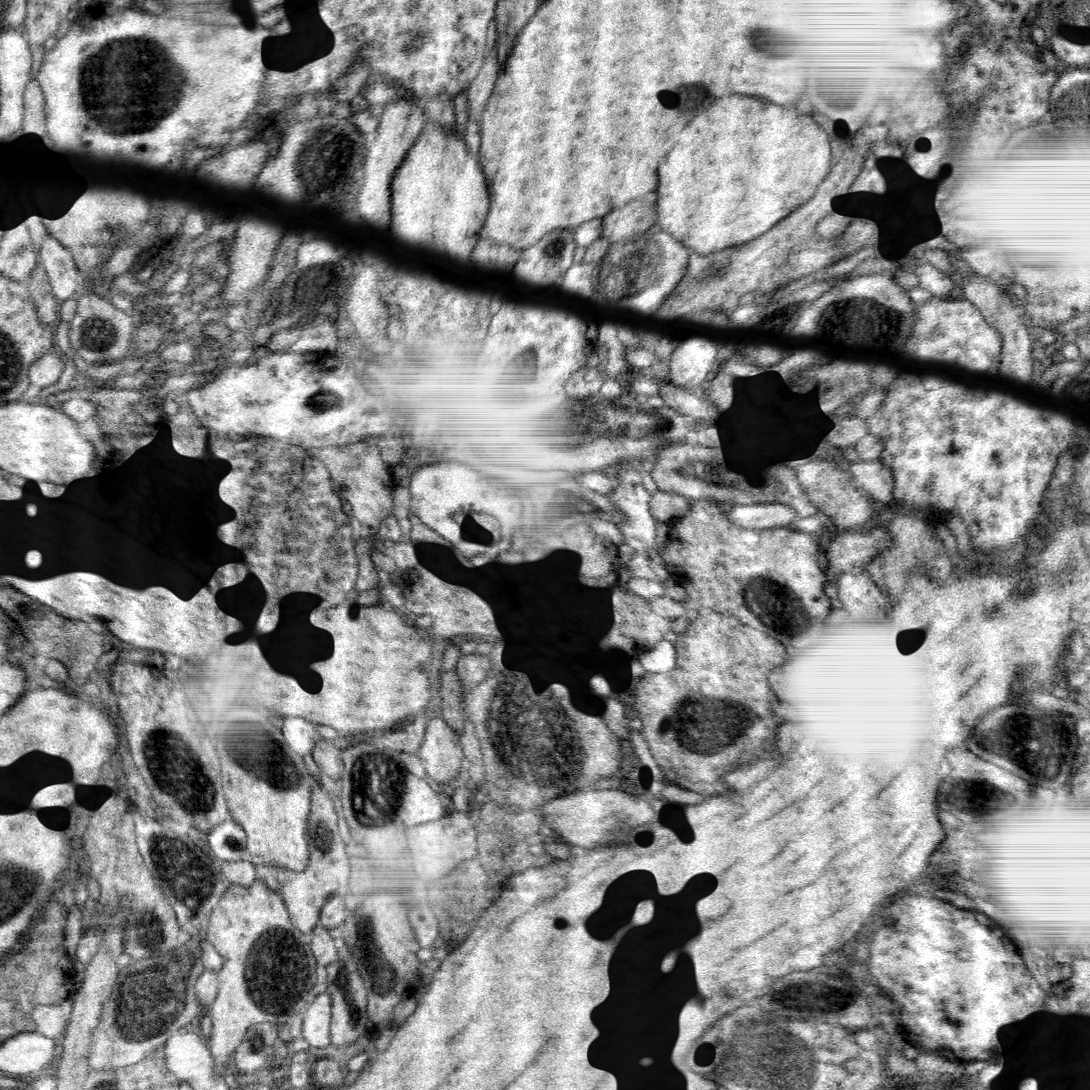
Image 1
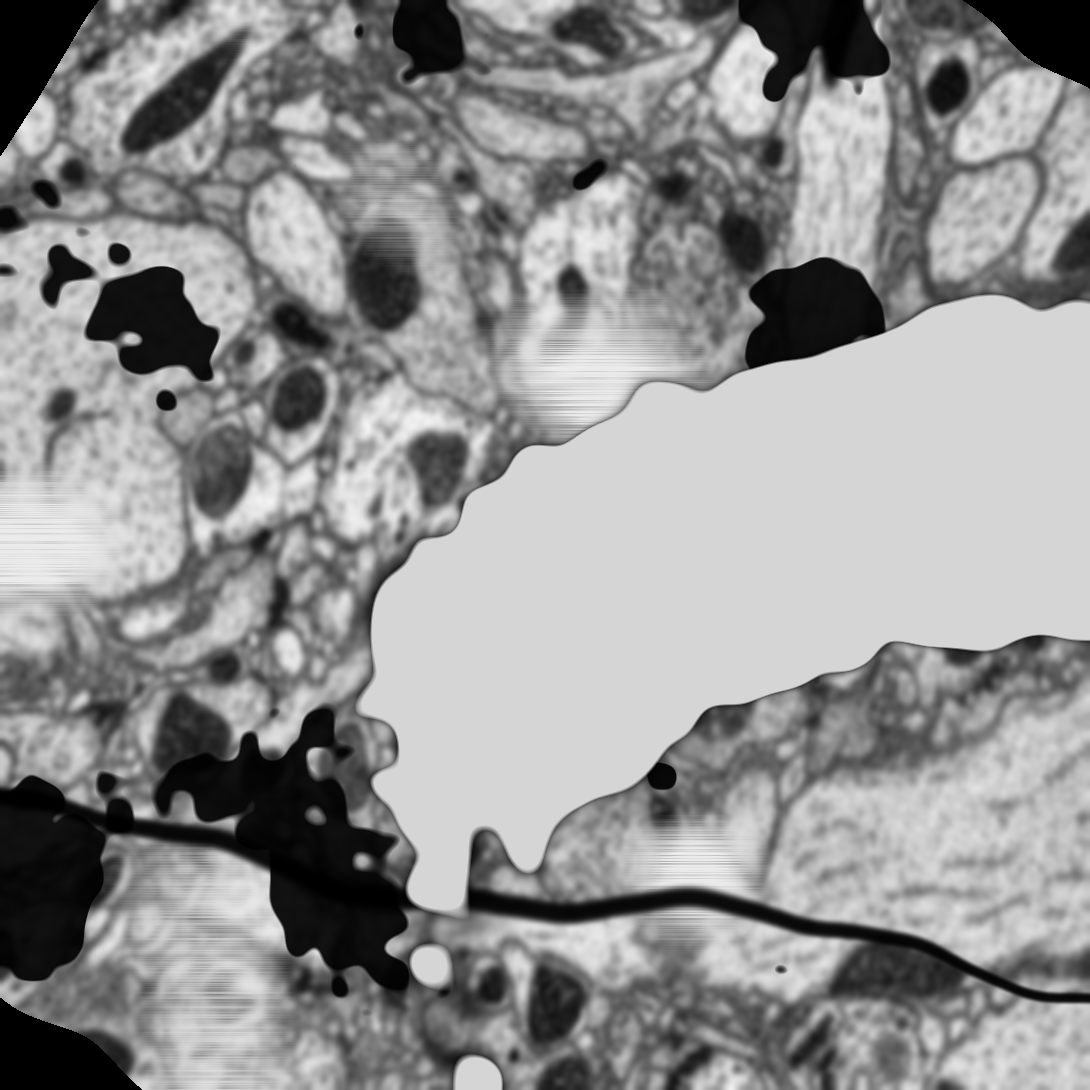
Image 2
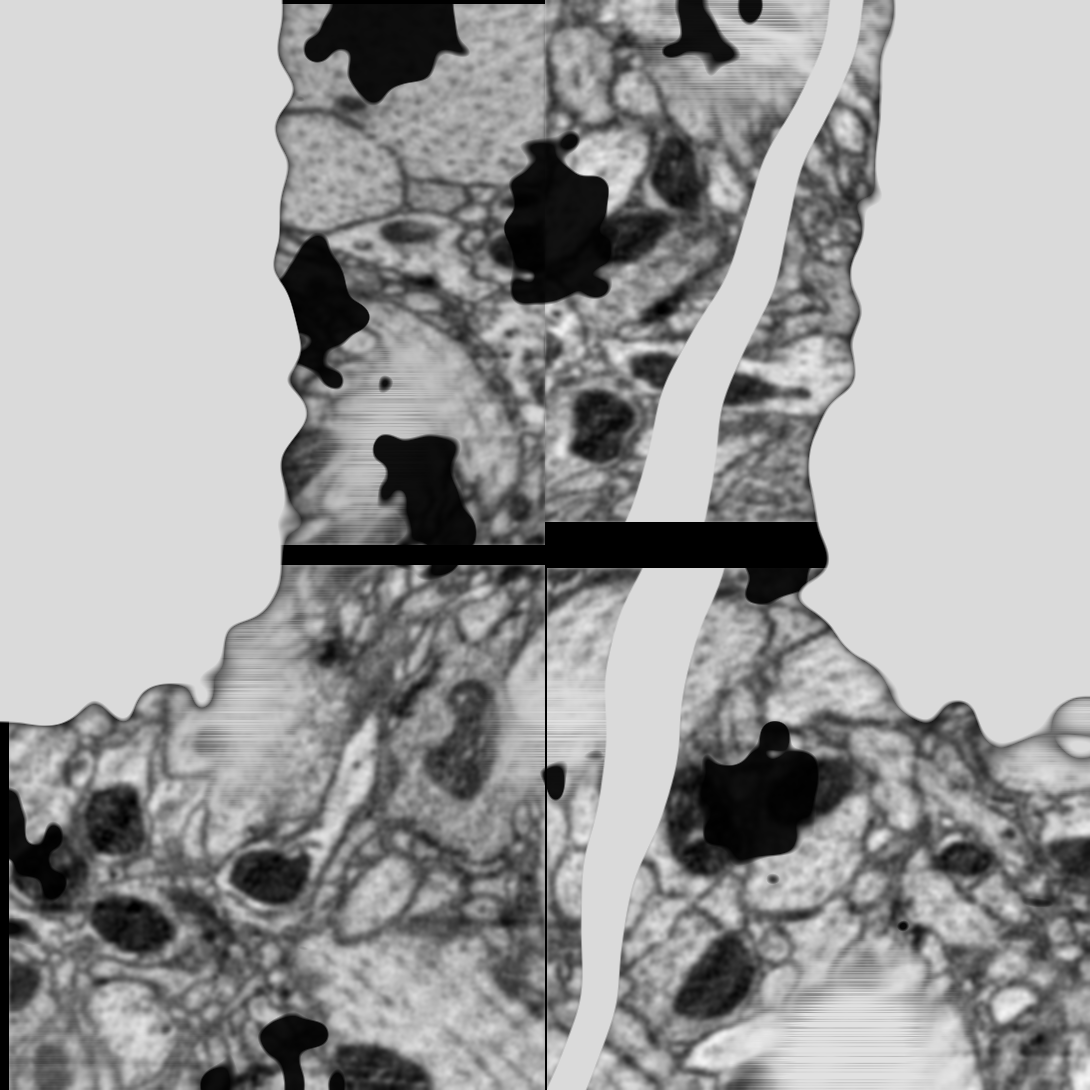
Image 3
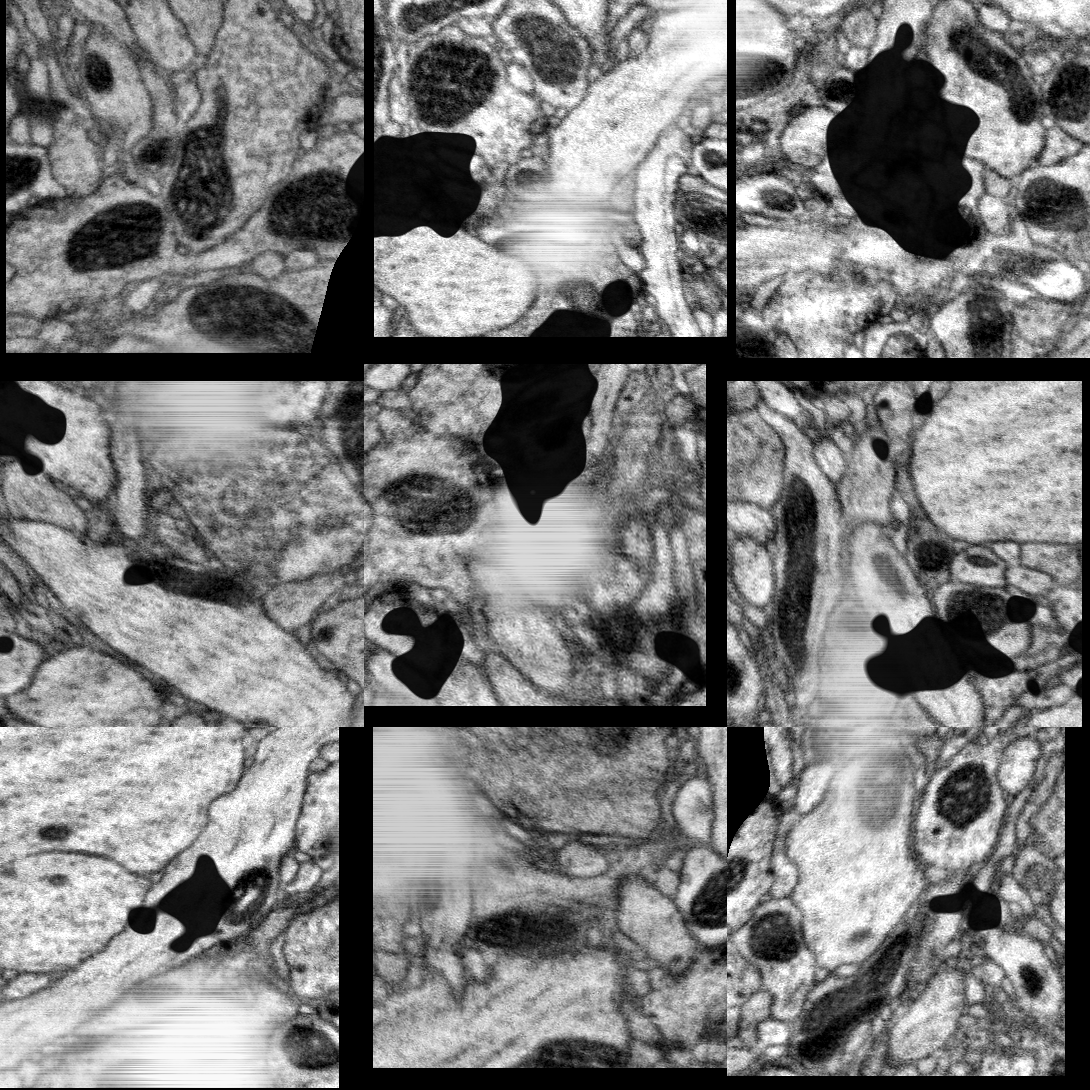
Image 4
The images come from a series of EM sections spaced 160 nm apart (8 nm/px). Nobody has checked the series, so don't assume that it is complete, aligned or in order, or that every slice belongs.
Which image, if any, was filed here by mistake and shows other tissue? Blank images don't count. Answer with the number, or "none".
none

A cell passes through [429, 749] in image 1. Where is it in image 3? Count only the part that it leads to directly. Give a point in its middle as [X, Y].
[551, 822]

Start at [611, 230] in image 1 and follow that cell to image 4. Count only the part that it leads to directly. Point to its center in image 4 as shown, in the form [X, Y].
[1059, 561]

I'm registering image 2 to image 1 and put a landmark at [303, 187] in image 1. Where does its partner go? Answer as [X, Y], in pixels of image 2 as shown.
[315, 86]

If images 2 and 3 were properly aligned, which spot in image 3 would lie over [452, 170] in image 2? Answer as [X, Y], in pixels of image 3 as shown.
[820, 267]

